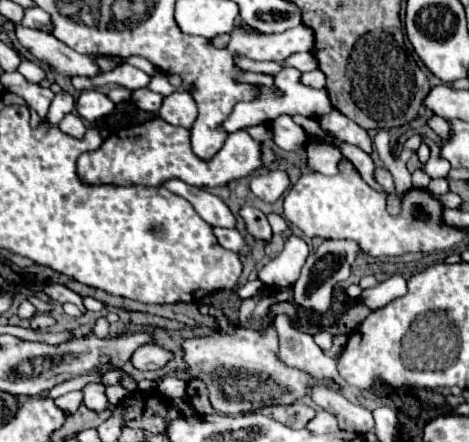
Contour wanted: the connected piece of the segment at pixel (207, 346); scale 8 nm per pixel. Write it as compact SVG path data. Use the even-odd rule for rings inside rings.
M217 315L215 323L217 329L209 335L181 341L187 371L207 385L209 401L215 411L239 415L269 405L293 405L297 399L309 395L317 385L317 379L307 371L289 367L279 359L279 339L273 325L267 327L267 339L261 337L261 341L229 341L229 319L225 315Z

